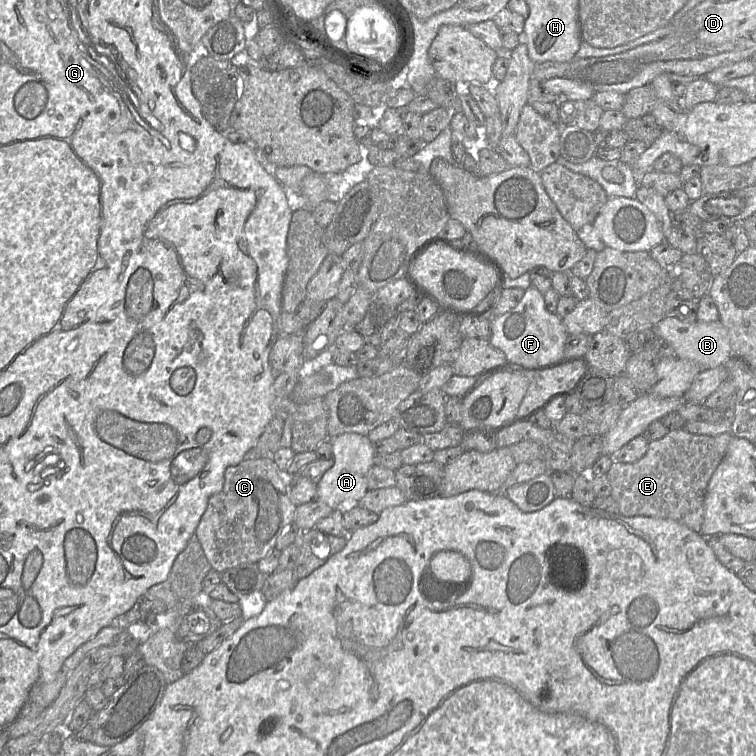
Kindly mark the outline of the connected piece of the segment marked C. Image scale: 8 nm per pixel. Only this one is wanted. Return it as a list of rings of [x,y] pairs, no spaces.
[[[271,458],[247,459],[226,468],[223,489],[210,497],[195,531],[212,569],[221,573],[240,564],[257,563],[275,548],[283,530],[294,524],[297,506],[289,497],[290,489],[279,478],[276,464]]]

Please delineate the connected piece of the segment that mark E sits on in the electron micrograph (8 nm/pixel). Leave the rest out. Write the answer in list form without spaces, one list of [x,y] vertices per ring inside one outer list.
[[[685,428],[669,431],[664,437],[650,442],[646,454],[634,463],[613,462],[606,473],[611,485],[611,497],[617,502],[618,514],[633,517],[645,516],[670,519],[701,532],[704,519],[704,500],[708,484],[725,457],[732,433],[699,435]]]

